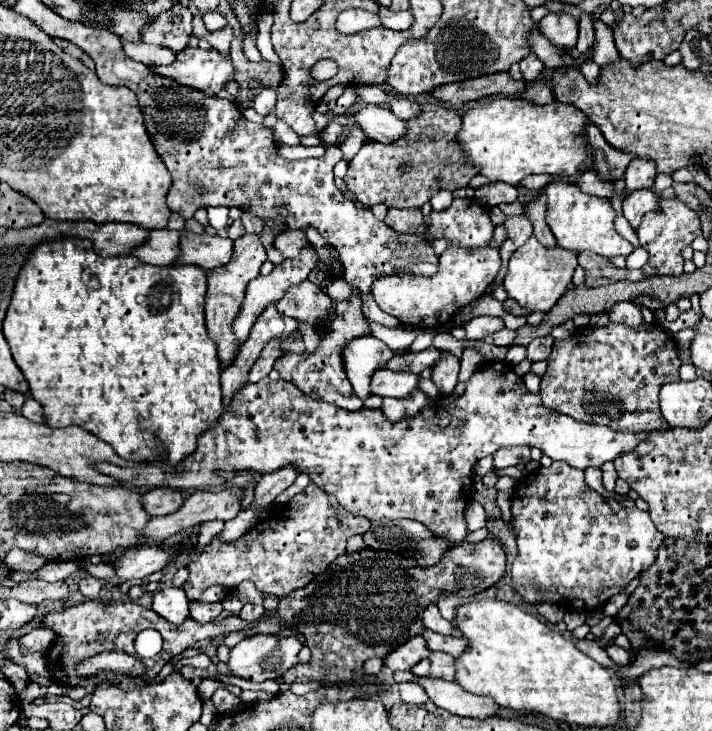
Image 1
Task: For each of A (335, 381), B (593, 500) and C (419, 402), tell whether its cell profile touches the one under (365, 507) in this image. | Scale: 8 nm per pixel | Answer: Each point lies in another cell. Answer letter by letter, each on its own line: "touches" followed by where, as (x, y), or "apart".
A: touches (318, 399)
B: touches (568, 464)
C: touches (401, 418)

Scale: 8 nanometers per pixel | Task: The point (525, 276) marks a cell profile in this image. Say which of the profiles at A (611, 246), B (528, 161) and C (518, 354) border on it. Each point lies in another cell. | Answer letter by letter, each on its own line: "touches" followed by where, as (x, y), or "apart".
A: touches (567, 249)
B: apart
C: apart

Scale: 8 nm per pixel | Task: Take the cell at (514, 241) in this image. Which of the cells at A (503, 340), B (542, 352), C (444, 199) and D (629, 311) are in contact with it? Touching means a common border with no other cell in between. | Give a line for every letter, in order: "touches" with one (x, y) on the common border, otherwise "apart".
A: apart
B: apart
C: apart
D: apart

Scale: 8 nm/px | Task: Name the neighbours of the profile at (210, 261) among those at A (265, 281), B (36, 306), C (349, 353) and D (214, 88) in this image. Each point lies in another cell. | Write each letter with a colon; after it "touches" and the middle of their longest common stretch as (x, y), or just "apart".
A: apart
B: touches (190, 264)
C: apart
D: apart

